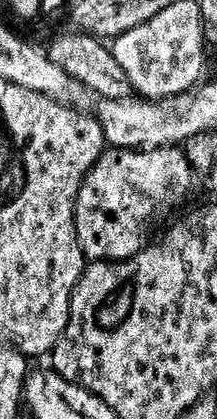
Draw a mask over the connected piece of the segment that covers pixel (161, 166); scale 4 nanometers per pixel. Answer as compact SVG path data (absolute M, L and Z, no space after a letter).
M177 145L152 149L109 147L102 151L93 168L86 173L73 206L75 233L86 260L130 259L142 251L145 244L150 242L149 230L160 219L168 220L174 214L172 211L188 197L193 179L195 180L195 172L189 166L184 150Z

